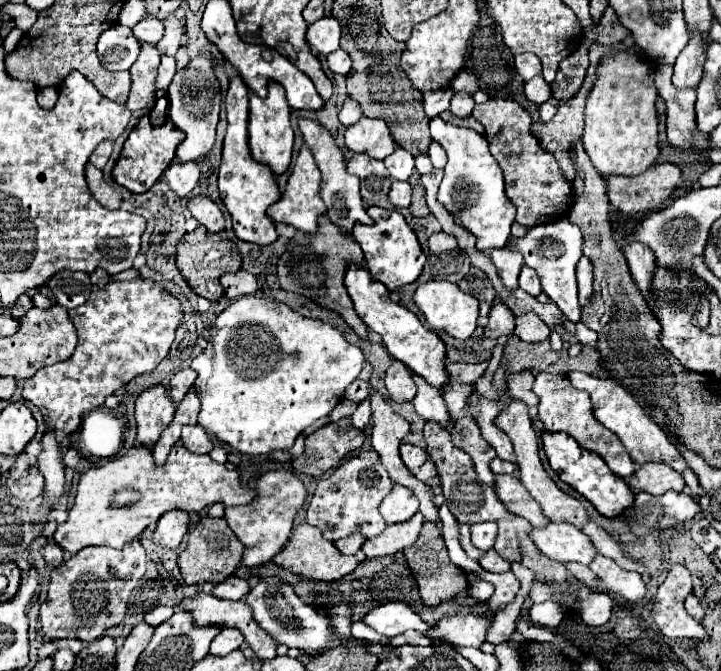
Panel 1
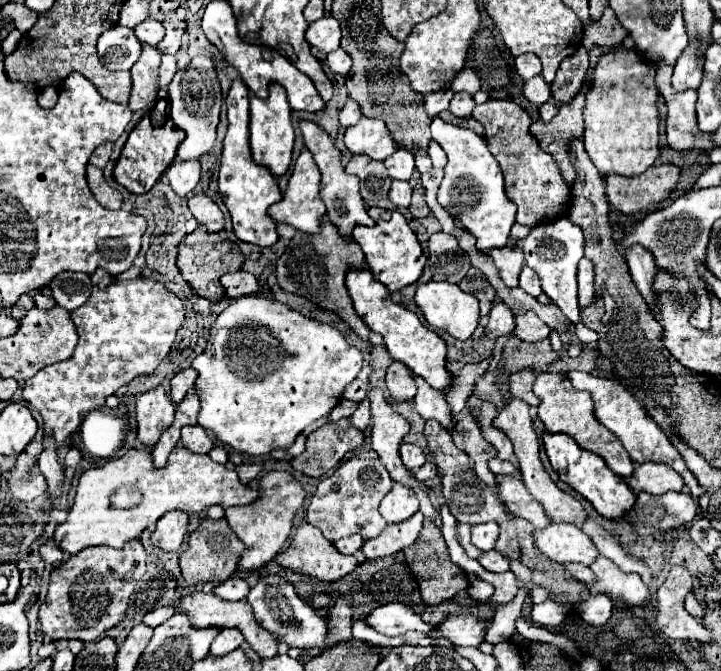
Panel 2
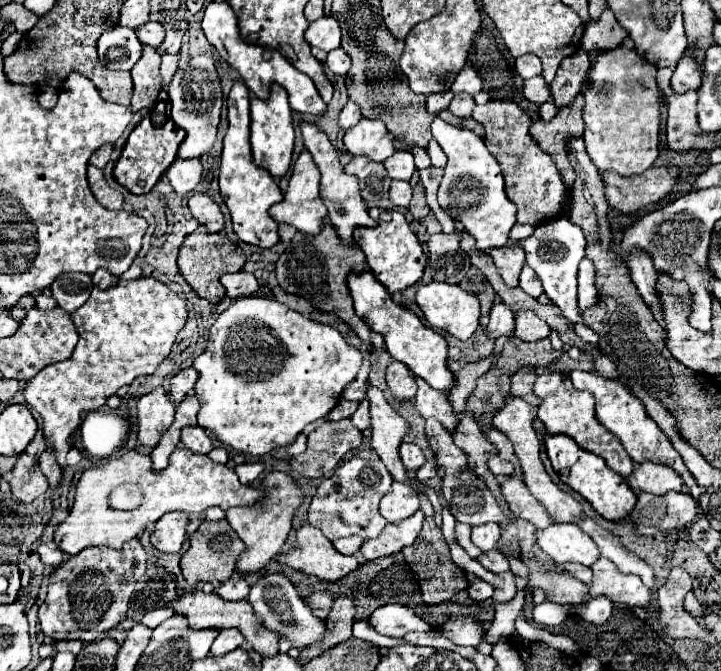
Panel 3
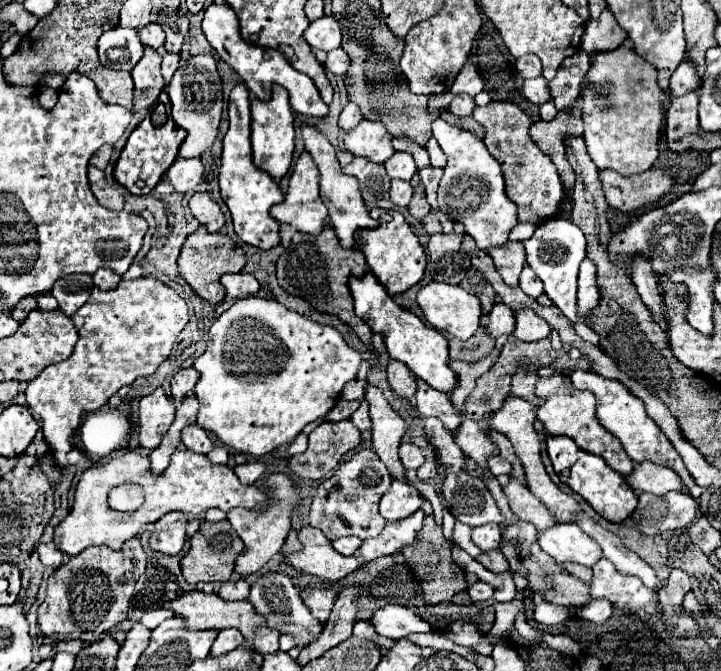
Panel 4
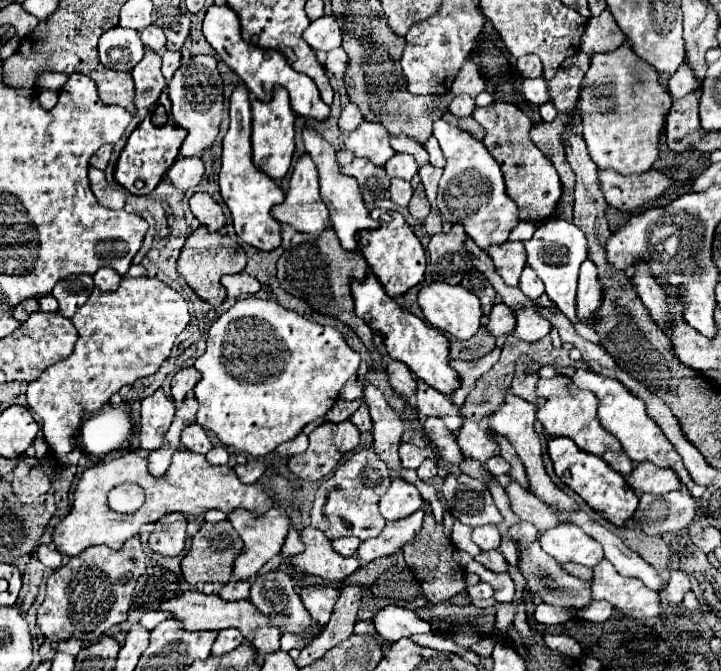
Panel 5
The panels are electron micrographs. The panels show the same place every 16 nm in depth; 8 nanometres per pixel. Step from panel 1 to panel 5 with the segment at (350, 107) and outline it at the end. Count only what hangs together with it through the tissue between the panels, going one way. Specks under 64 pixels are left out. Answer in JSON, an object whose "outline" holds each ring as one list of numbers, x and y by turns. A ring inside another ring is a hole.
{"outline":[[348,104,348,106,344,108,340,120,338,120,338,126,340,126,342,132,352,132,352,130,358,128,358,124,360,124,362,120,364,120,364,118,362,118,358,106,356,106,356,104]]}

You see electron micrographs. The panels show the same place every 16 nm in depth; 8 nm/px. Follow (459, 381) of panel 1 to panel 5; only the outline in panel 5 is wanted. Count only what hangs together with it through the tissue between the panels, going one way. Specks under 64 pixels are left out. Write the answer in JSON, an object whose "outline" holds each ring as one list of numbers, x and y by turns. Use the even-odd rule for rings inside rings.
{"outline":[[494,348,490,354,486,354,486,356,478,358,478,360,472,360,472,362,464,362,464,360,452,360,452,362,450,362,450,366,460,374,460,380,462,380,460,390,456,390,456,392,452,394,452,400,454,400,454,404,456,404,458,408,464,404,466,396,474,390,476,380,478,380,484,372,488,372,488,370,498,362,498,358,500,358,500,348]]}

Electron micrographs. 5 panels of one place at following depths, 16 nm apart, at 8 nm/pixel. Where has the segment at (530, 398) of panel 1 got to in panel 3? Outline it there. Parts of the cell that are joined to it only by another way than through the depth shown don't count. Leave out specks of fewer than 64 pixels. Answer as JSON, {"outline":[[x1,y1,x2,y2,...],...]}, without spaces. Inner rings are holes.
{"outline":[[522,366,514,376,512,376,512,388,510,394,526,400,532,406,540,404,540,398,534,394,534,382,536,382,536,372,530,366]]}

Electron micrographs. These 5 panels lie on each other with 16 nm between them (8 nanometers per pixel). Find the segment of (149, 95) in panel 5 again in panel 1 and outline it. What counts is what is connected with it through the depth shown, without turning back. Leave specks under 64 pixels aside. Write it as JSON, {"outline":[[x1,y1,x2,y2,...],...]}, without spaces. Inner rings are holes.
{"outline":[[142,44,136,64,130,68,132,74,132,92,128,98,128,108,132,112,144,108,150,100,156,98,156,74,160,66,160,52,150,44]]}

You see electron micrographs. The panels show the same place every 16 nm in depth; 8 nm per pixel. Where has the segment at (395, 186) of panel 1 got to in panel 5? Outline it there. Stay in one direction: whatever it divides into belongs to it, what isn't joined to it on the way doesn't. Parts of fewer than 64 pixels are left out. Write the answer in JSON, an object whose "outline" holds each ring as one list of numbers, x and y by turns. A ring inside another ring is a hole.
{"outline":[[392,178,390,200,396,202,398,206,408,206,410,198,412,198,412,186,410,186,410,182,406,182,402,178]]}

